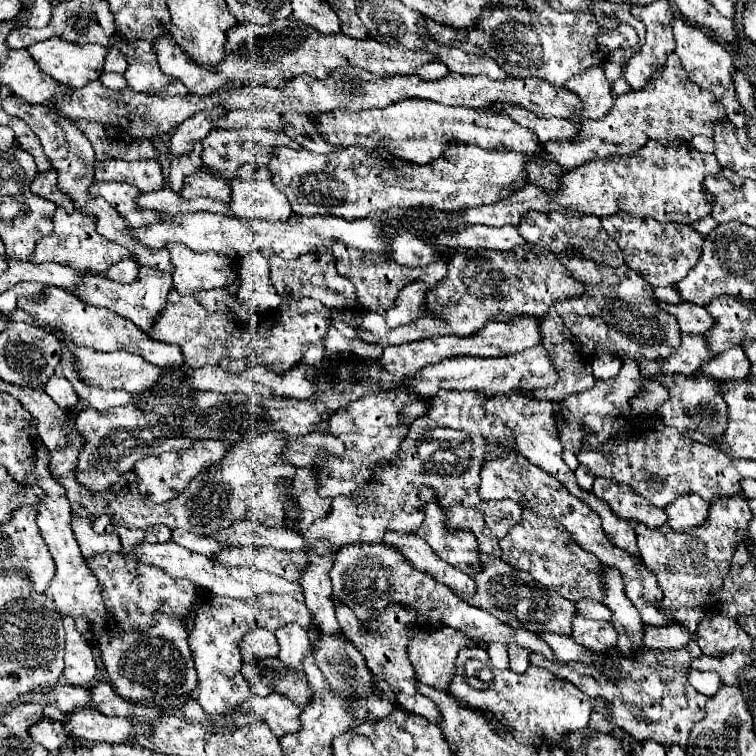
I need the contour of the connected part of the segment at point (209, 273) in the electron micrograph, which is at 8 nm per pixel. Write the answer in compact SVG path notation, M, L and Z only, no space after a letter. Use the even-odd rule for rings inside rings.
M166 244L165 248L170 252L174 264L174 288L182 294L192 290L224 288L238 278L238 268L228 256L214 252L196 254L184 244Z

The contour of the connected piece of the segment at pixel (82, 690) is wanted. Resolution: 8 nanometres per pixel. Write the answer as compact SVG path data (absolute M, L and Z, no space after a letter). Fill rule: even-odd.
M58 686L48 694L50 702L56 704L58 710L70 714L78 708L92 708L92 692L90 686Z

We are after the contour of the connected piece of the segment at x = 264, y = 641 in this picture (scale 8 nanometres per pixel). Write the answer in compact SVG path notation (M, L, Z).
M250 630L242 642L240 652L246 662L258 662L258 660L270 660L278 656L278 642L272 632L258 632Z

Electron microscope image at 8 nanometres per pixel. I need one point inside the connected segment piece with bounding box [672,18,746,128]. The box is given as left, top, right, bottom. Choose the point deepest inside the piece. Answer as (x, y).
(708, 65)

